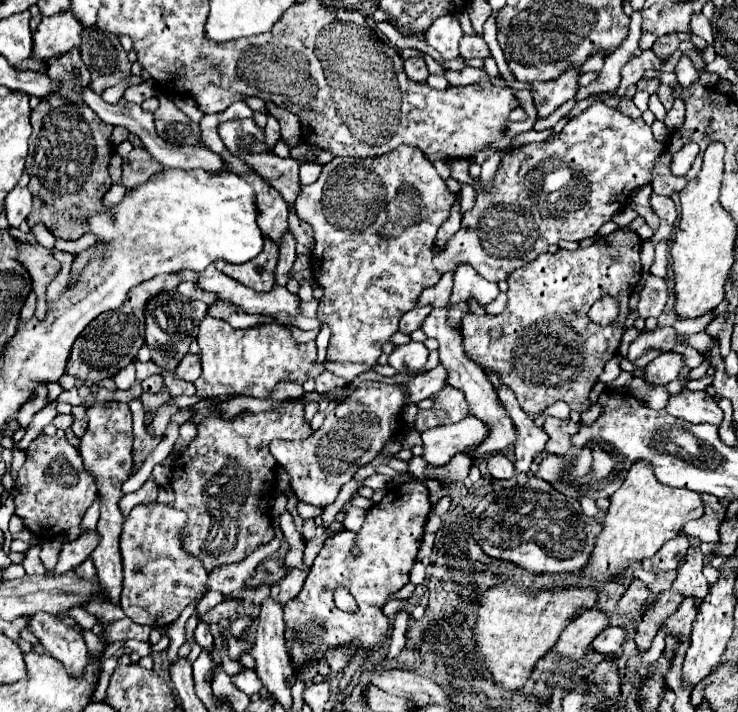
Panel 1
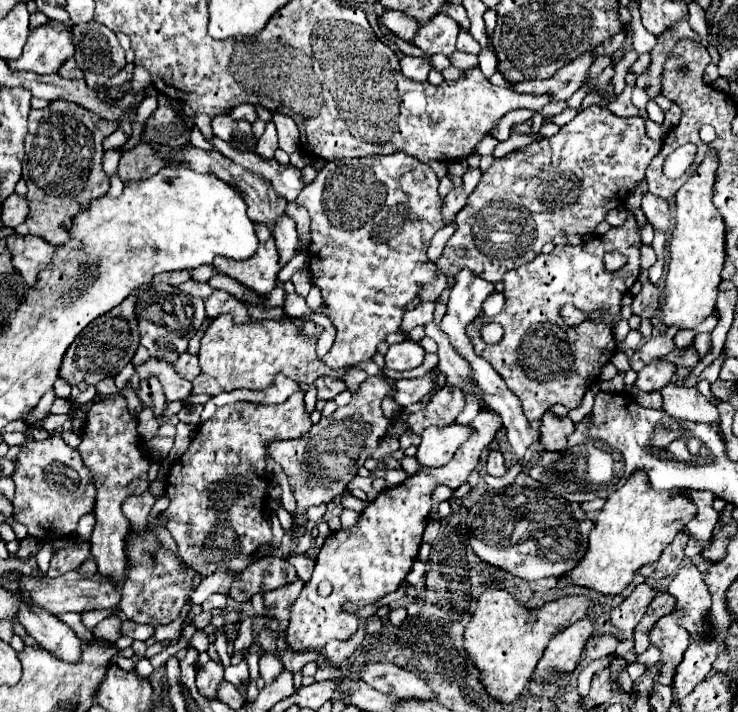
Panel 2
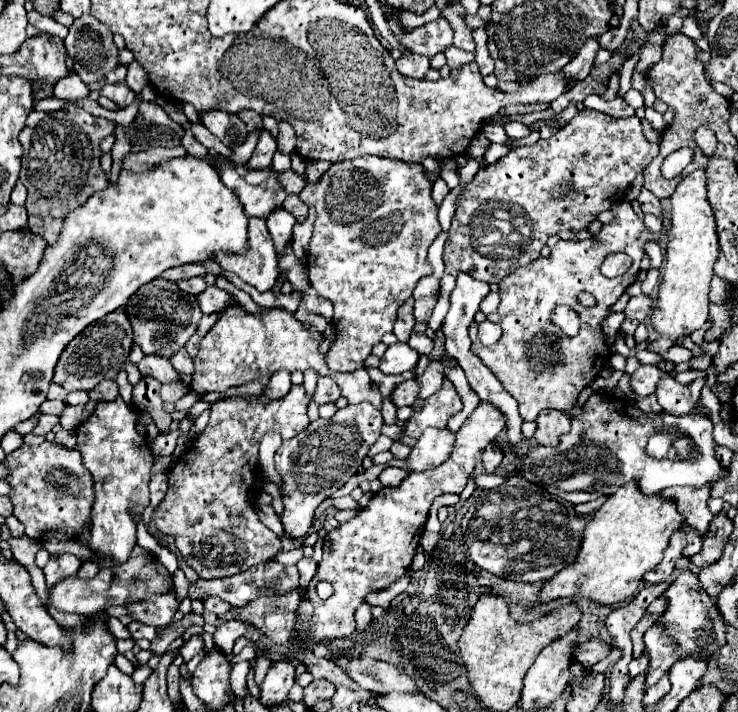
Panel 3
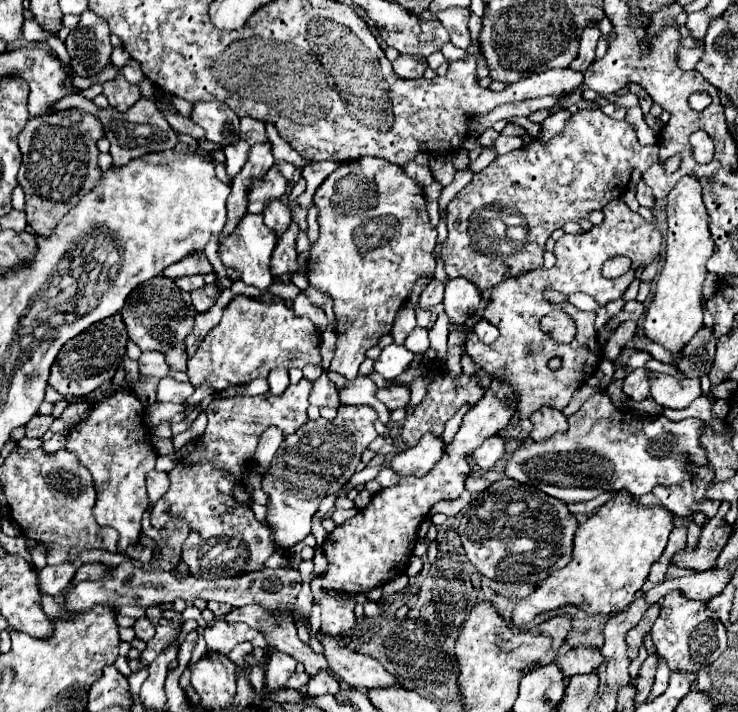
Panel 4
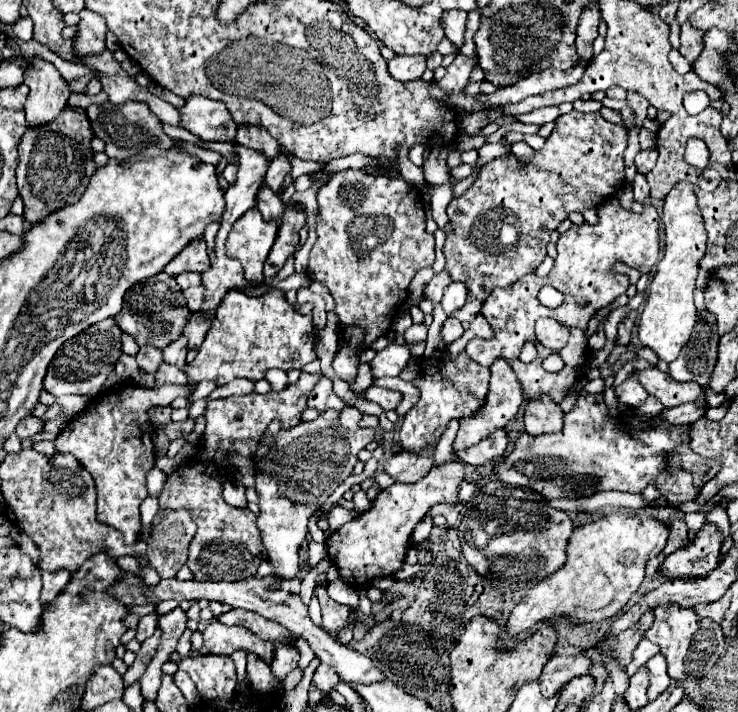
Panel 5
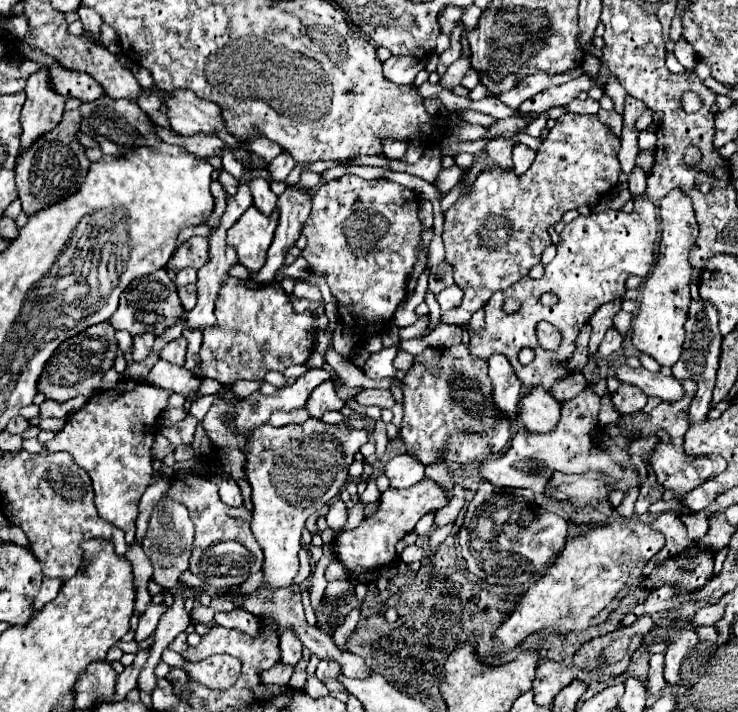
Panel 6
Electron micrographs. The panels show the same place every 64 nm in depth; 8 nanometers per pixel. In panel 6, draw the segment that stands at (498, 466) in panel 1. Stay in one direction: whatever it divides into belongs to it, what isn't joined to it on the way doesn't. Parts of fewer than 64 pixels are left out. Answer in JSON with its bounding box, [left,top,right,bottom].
[402,344,512,466]

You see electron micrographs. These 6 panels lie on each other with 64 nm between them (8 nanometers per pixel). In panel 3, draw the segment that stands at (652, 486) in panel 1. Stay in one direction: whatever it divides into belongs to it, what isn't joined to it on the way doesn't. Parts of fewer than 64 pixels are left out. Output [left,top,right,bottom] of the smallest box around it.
[538,484,682,606]

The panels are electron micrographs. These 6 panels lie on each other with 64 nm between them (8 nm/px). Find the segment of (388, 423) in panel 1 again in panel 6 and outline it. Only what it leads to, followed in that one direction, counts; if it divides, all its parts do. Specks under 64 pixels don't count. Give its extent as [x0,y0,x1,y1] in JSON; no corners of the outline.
[244,418,368,590]

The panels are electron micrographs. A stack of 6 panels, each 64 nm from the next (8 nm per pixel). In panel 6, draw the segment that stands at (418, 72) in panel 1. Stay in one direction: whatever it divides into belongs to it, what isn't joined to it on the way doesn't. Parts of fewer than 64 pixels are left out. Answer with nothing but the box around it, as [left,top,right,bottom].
[382,56,424,84]

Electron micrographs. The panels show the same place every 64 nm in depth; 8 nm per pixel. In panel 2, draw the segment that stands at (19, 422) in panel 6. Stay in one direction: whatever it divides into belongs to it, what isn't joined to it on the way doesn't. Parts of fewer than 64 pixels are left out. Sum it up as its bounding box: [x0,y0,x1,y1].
[42,414,68,432]

